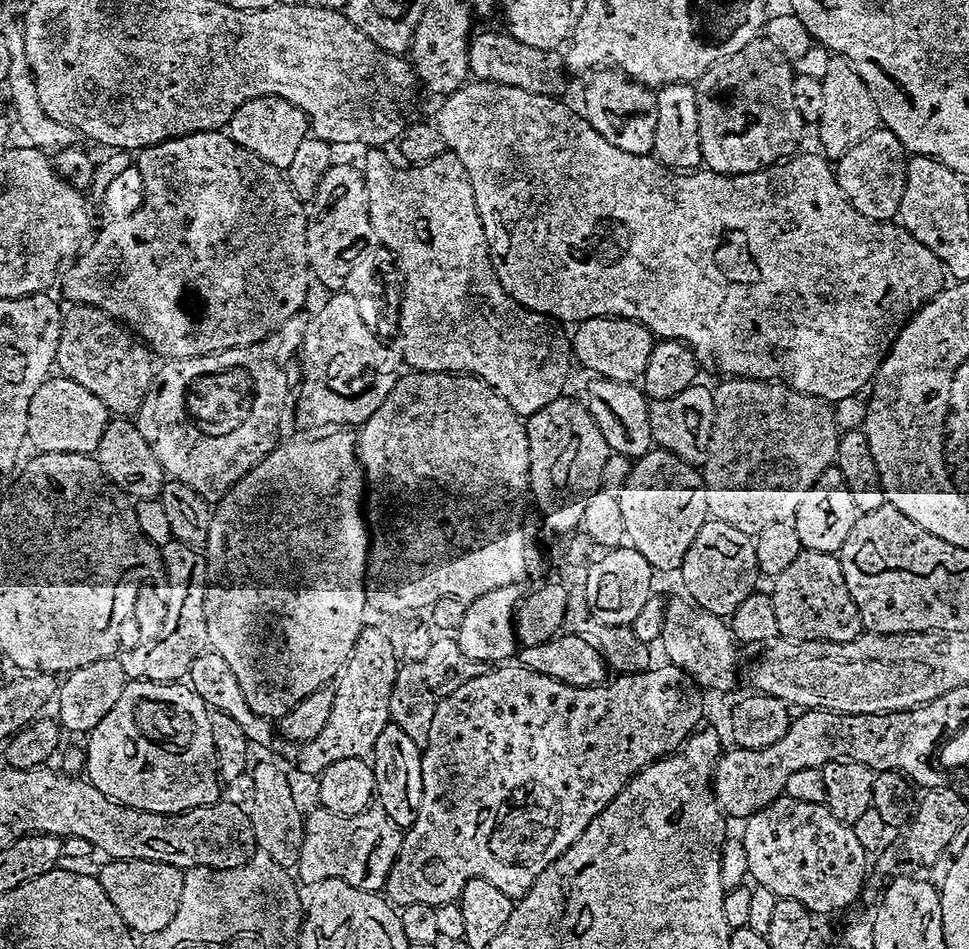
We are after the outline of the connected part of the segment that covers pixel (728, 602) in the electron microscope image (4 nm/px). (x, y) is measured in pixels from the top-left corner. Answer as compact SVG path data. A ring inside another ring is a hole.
M709 518L702 530L698 530L694 542L686 548L686 558L678 569L687 599L710 614L731 617L732 612L738 610L738 606L742 606L742 602L746 602L748 595L757 587L758 573L752 542L753 537L730 526L730 522Z

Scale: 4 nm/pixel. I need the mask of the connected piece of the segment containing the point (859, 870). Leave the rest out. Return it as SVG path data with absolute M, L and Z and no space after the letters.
M783 795L743 824L749 877L766 890L774 890L777 898L802 902L817 917L840 912L859 898L870 854L858 843L851 824L838 822L827 804L798 802L798 798Z

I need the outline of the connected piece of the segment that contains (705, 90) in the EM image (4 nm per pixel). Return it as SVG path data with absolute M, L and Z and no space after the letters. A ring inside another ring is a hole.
M757 38L746 42L742 50L736 54L730 54L716 63L715 68L708 68L701 74L699 80L695 81L696 101L698 102L698 134L700 135L700 145L702 146L702 164L705 169L713 172L726 172L735 174L737 172L757 172L760 168L766 168L770 164L783 161L785 158L793 155L801 147L800 139L804 136L806 121L802 114L798 114L798 106L794 106L794 94L792 93L792 78L794 68L790 60L784 56L782 50L767 38Z

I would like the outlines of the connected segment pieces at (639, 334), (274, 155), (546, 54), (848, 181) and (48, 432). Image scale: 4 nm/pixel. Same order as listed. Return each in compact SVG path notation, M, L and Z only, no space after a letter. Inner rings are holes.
M595 316L579 321L576 333L571 333L572 355L575 363L589 368L596 376L606 376L611 380L636 382L646 370L646 361L654 343L651 330L637 320L625 316Z
M269 94L255 96L242 102L242 106L234 110L230 122L226 125L226 131L231 140L238 142L240 146L250 150L266 163L286 170L294 158L298 145L302 143L302 138L309 136L310 125L306 113L285 96Z
M507 31L480 32L468 42L468 71L477 80L489 80L495 84L518 86L534 94L559 97L564 88L566 60L557 49L538 49L510 36Z
M883 126L862 138L862 142L850 146L850 150L846 150L846 154L842 154L834 164L838 186L854 210L875 220L892 220L899 213L907 169L906 150L902 142L898 142L895 134Z
M53 374L38 386L30 401L30 422L28 423L28 444L41 452L87 452L95 453L98 442L102 442L102 430L108 428L110 413L108 407L90 394L86 386L78 386L68 376Z

